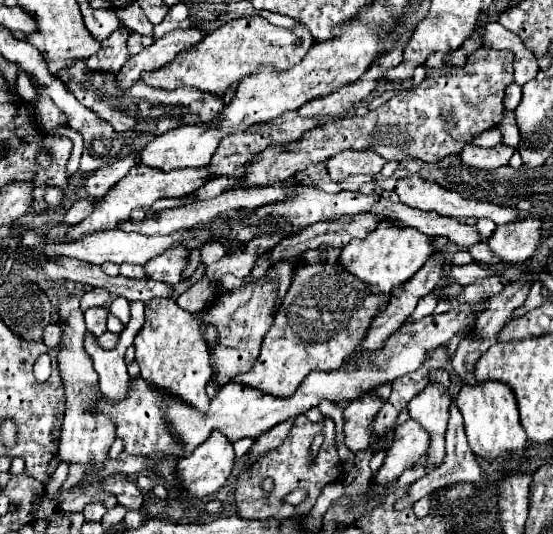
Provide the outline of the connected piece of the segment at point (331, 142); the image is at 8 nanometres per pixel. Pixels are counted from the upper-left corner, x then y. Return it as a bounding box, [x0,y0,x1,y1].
[230,47,512,191]

